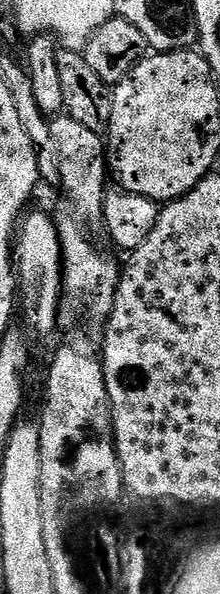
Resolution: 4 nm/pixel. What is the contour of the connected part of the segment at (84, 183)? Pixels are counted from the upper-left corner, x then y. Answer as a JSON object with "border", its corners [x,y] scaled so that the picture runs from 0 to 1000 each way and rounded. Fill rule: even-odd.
{"border":[[[282,190],[223,200],[232,237],[250,244],[250,258],[268,258],[268,320],[295,327],[295,337],[264,345],[259,355],[236,357],[241,377],[259,380],[268,406],[277,407],[277,515],[268,519],[268,544],[282,552],[314,551],[332,537],[350,544],[409,544],[441,554],[473,552],[495,540],[495,529],[523,507],[532,476],[550,470],[541,443],[509,436],[477,423],[455,423],[414,404],[386,397],[368,382],[423,382],[477,367],[468,345],[477,343],[477,295],[486,301],[486,241],[445,222],[395,217],[359,204],[341,204],[309,190]]]}

